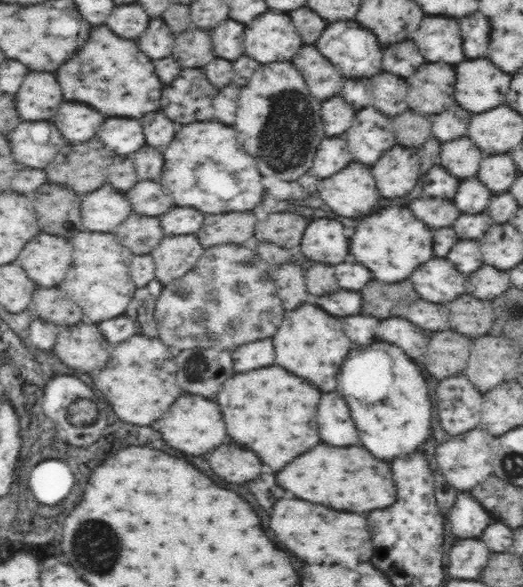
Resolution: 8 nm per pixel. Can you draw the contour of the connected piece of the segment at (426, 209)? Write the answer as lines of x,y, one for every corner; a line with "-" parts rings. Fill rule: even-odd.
439,197
417,199
409,203
409,209
419,221
423,221
429,227
449,227
455,223
455,219
461,213
449,199
439,199

